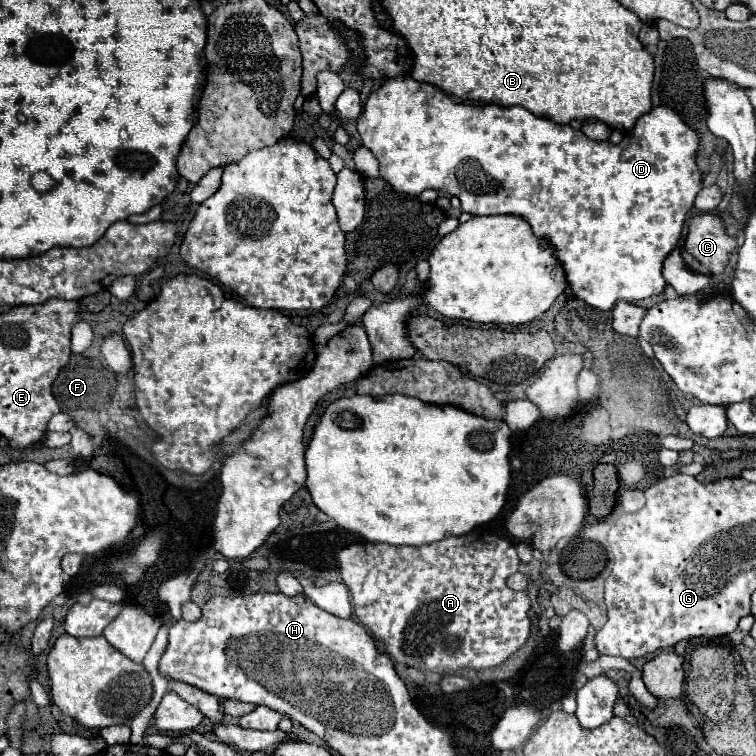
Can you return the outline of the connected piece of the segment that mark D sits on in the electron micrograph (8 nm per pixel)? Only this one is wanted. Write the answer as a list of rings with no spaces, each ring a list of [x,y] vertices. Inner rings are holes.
[[[395,76],[393,80],[383,78],[383,84],[379,90],[371,92],[369,100],[365,102],[363,114],[357,120],[357,132],[361,138],[361,144],[377,158],[379,162],[379,174],[381,178],[395,190],[395,192],[405,192],[411,196],[419,196],[423,190],[437,190],[437,192],[447,192],[451,196],[457,196],[461,200],[461,210],[469,212],[473,216],[489,216],[489,214],[517,214],[529,220],[533,232],[537,236],[543,236],[547,240],[551,240],[551,246],[555,248],[555,256],[561,260],[565,274],[567,274],[567,282],[573,290],[573,294],[581,300],[585,300],[587,304],[591,304],[593,308],[599,310],[611,310],[619,300],[625,302],[637,302],[655,294],[661,294],[665,288],[665,278],[663,278],[663,260],[669,256],[669,252],[677,246],[677,240],[681,238],[683,232],[683,224],[685,218],[693,206],[693,200],[701,188],[701,172],[697,168],[695,162],[695,154],[697,154],[697,146],[699,146],[699,138],[695,134],[695,130],[691,130],[681,118],[679,114],[675,114],[671,108],[667,106],[657,106],[651,112],[647,112],[645,116],[641,116],[635,124],[635,128],[619,142],[619,144],[611,144],[611,142],[595,142],[589,140],[587,136],[583,136],[581,130],[573,130],[571,126],[563,126],[563,124],[555,124],[553,120],[547,118],[539,118],[535,114],[531,114],[529,110],[521,108],[521,106],[497,106],[497,104],[463,104],[463,102],[455,102],[451,100],[443,90],[439,90],[437,86],[429,84],[429,82],[419,82],[411,76]]]

